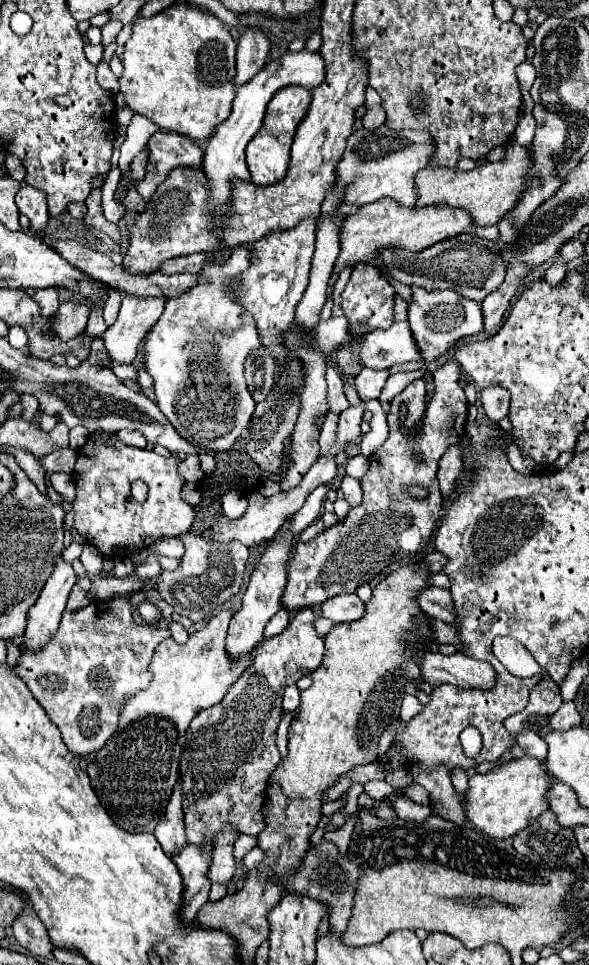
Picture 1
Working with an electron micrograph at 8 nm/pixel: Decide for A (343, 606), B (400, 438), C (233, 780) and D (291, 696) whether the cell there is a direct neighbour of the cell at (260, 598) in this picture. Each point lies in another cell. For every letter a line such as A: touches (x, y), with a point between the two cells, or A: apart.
A: apart
B: touches (287, 571)
C: touches (259, 642)
D: apart

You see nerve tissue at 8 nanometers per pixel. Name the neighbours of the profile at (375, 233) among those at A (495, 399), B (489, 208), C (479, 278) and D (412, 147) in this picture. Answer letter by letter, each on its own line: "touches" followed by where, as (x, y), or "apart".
A: apart
B: touches (450, 205)
C: touches (425, 248)
D: touches (392, 200)

